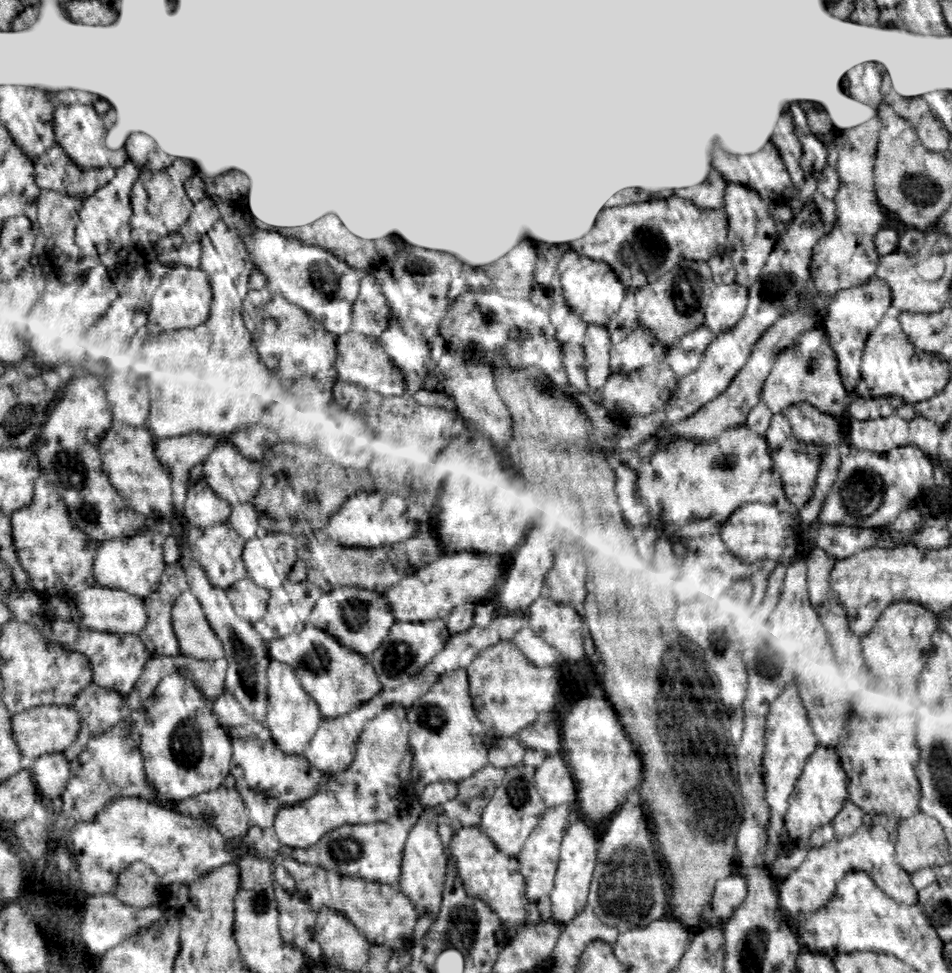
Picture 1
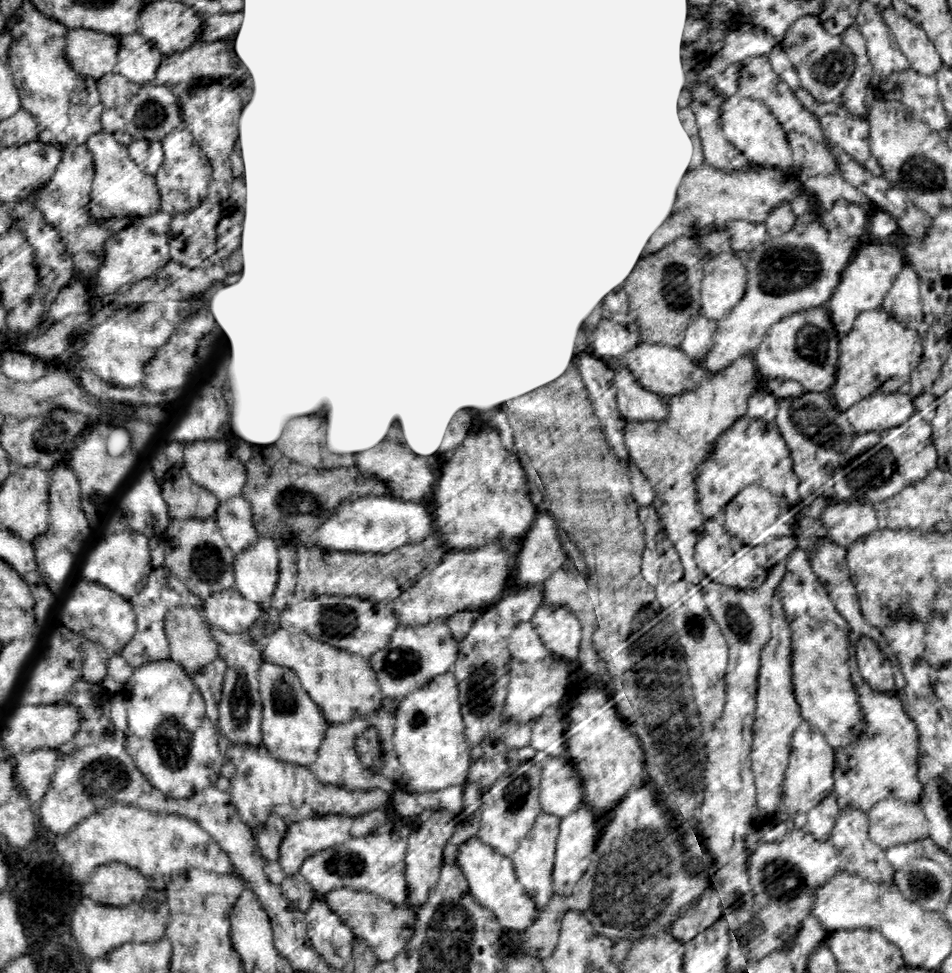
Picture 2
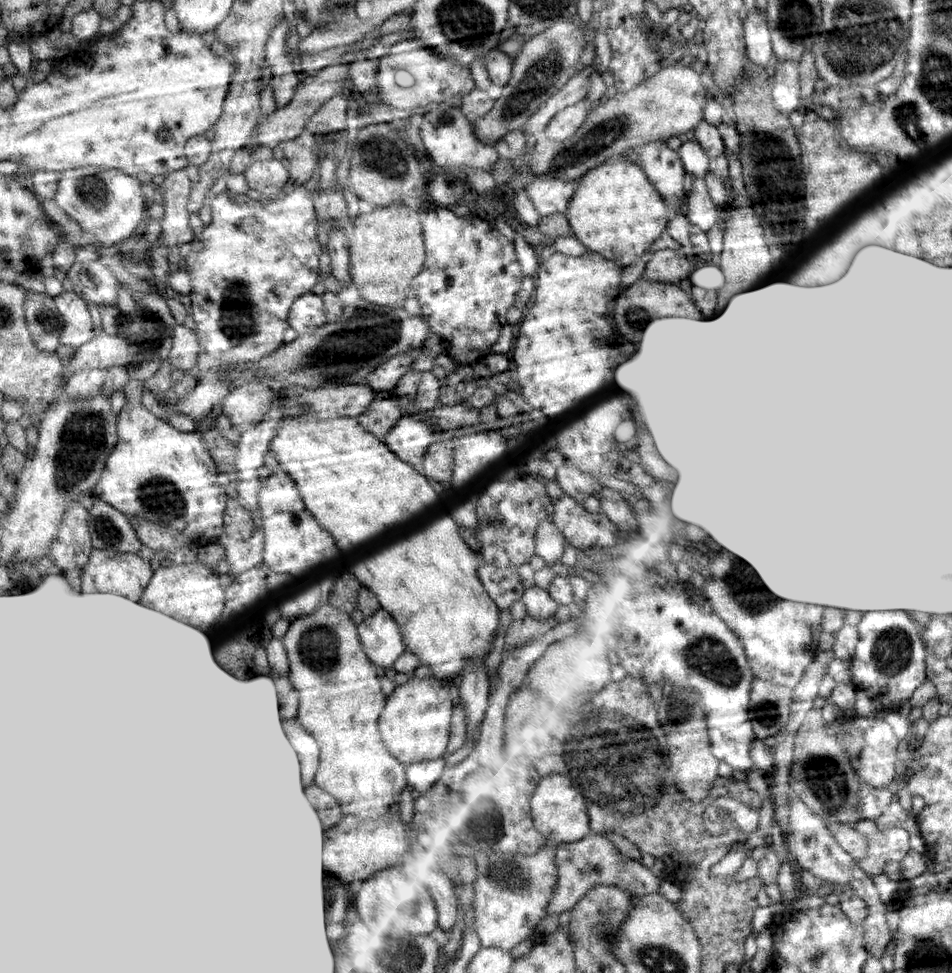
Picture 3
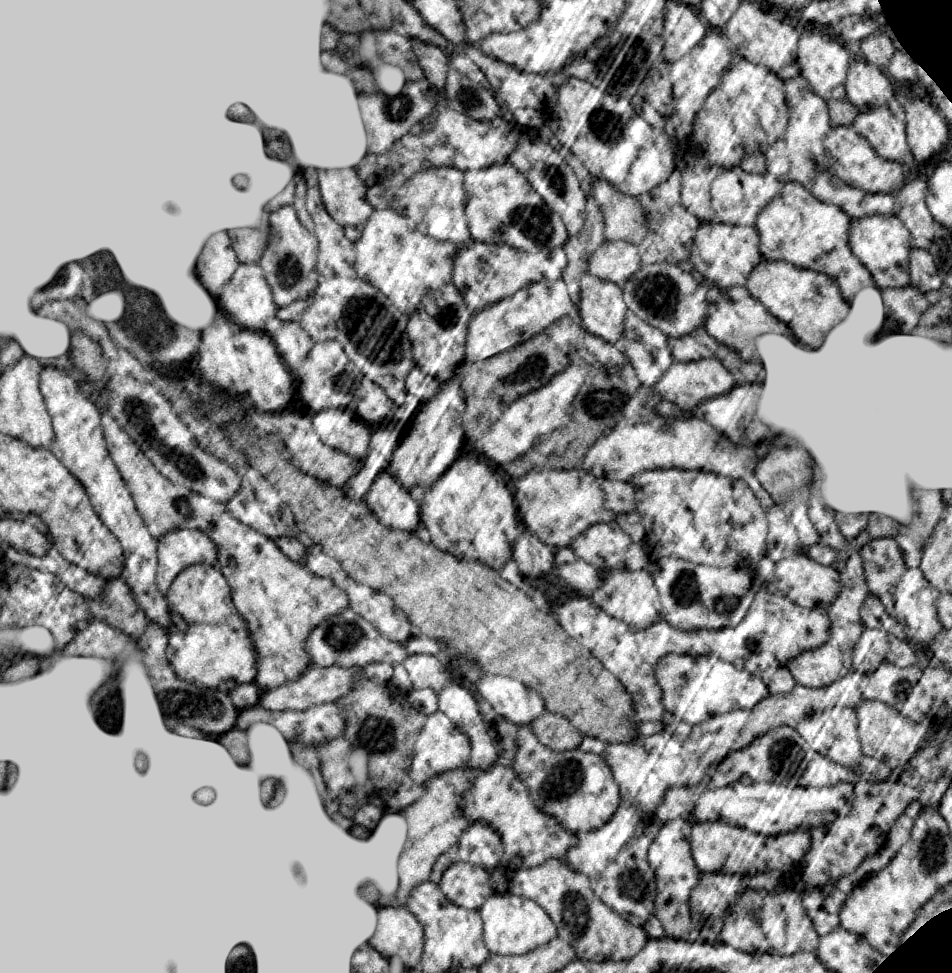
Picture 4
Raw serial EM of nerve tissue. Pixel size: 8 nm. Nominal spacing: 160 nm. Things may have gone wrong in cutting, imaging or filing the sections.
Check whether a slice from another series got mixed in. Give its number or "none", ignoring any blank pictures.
3

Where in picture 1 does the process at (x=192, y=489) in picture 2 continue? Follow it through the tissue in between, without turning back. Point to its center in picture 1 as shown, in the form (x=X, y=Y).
(x=203, y=508)

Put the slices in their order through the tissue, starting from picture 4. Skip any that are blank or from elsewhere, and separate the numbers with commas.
4, 2, 1

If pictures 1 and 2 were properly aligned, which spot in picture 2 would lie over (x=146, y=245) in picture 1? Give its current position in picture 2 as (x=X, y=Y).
(x=182, y=281)

